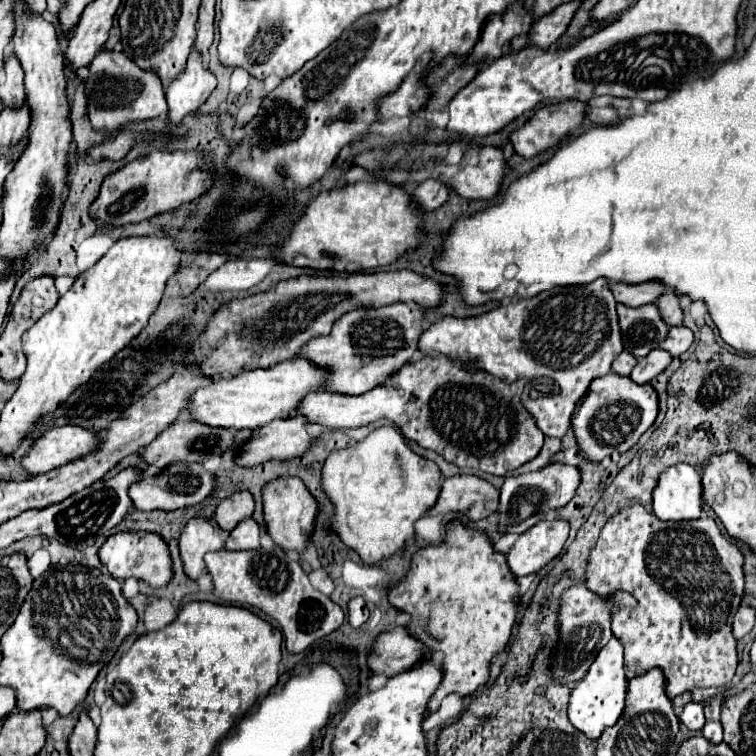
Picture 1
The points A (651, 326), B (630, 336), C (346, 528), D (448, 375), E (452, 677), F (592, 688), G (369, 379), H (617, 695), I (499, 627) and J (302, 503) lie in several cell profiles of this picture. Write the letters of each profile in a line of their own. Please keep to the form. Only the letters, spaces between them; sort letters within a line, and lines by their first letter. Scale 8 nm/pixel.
A B
C
D
E I
F H
G
J

